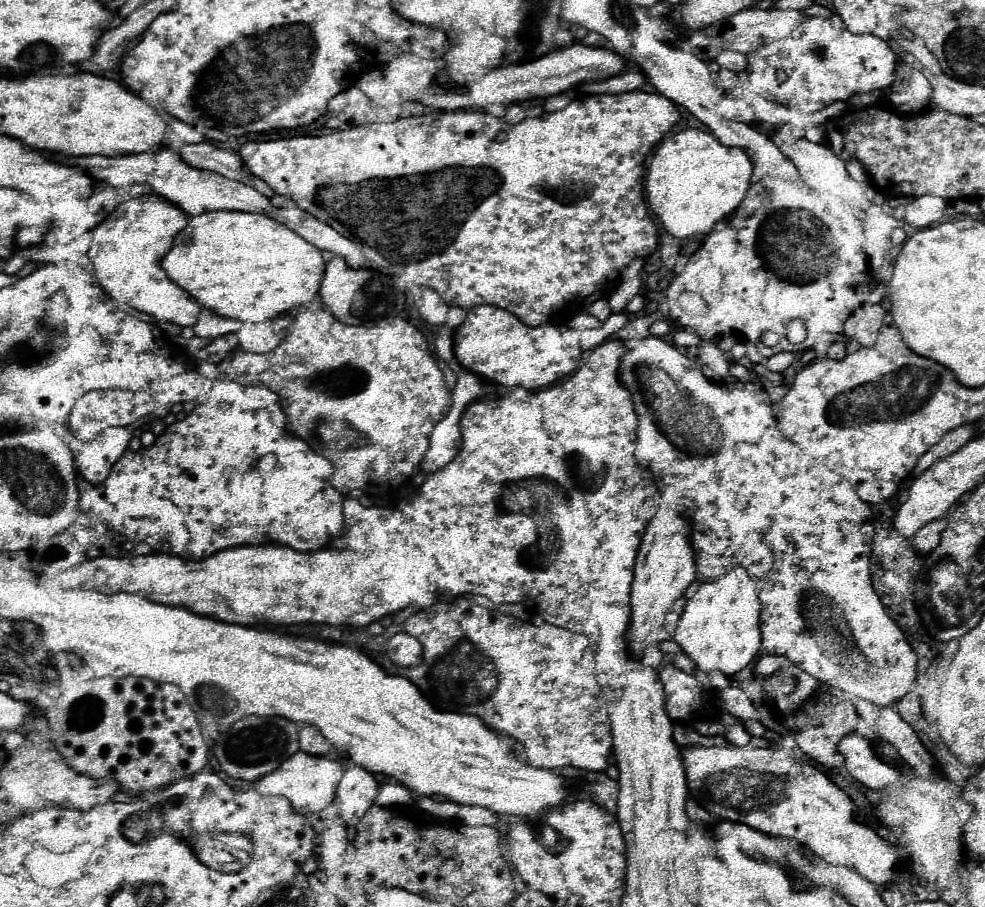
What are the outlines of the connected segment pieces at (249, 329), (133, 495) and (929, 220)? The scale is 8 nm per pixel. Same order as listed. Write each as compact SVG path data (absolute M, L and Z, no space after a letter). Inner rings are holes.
M244 322L242 328L238 330L238 338L240 338L240 348L248 350L248 352L270 352L274 350L280 340L282 340L282 332L274 332L272 330L272 322L260 322L260 324L250 324Z
M220 380L214 384L214 388L218 388L216 394L212 394L212 398L198 406L190 416L186 416L184 420L176 422L174 426L170 426L156 442L154 446L150 448L142 448L138 452L126 452L118 462L116 466L112 468L112 472L106 476L104 482L100 484L90 484L86 482L84 488L82 488L82 510L86 514L92 514L104 522L110 524L110 528L118 530L120 534L124 534L132 544L138 544L138 542L148 542L154 550L162 550L162 552L170 552L170 554L178 554L180 558L190 558L190 560L198 560L198 558L206 558L218 550L224 550L224 548L232 548L232 546L242 546L242 544L266 544L266 542L278 542L278 544L288 544L290 548L294 550L314 550L314 548L320 548L330 536L336 536L340 534L342 530L342 496L332 488L330 484L330 474L332 474L332 462L320 454L316 454L302 438L296 438L296 436L290 436L286 430L284 430L284 414L280 410L280 404L278 404L278 396L264 388L264 386L242 386L234 380ZM272 452L276 458L278 458L278 464L274 468L274 474L272 478L266 478L262 480L260 472L258 472L258 462L264 454Z
M918 196L906 206L906 222L914 228L928 228L946 220L946 202L938 196Z

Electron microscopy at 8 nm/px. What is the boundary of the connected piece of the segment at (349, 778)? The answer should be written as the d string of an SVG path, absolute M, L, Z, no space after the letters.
M346 762L346 770L342 772L342 778L338 782L332 806L336 806L338 816L344 820L344 824L352 826L366 814L376 794L378 794L376 778L364 768Z

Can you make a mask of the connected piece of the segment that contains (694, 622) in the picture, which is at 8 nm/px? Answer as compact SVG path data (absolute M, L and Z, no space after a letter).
M734 568L714 582L704 582L694 598L688 600L680 614L674 640L696 662L702 672L718 670L726 676L734 676L760 650L760 602L756 580L746 574L744 568Z

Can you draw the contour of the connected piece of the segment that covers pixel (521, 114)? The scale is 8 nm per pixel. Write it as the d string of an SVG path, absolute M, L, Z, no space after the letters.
M512 102L510 106L506 106L506 116L504 116L504 120L506 120L508 124L520 124L524 118L526 118L526 110L524 110L520 104Z

